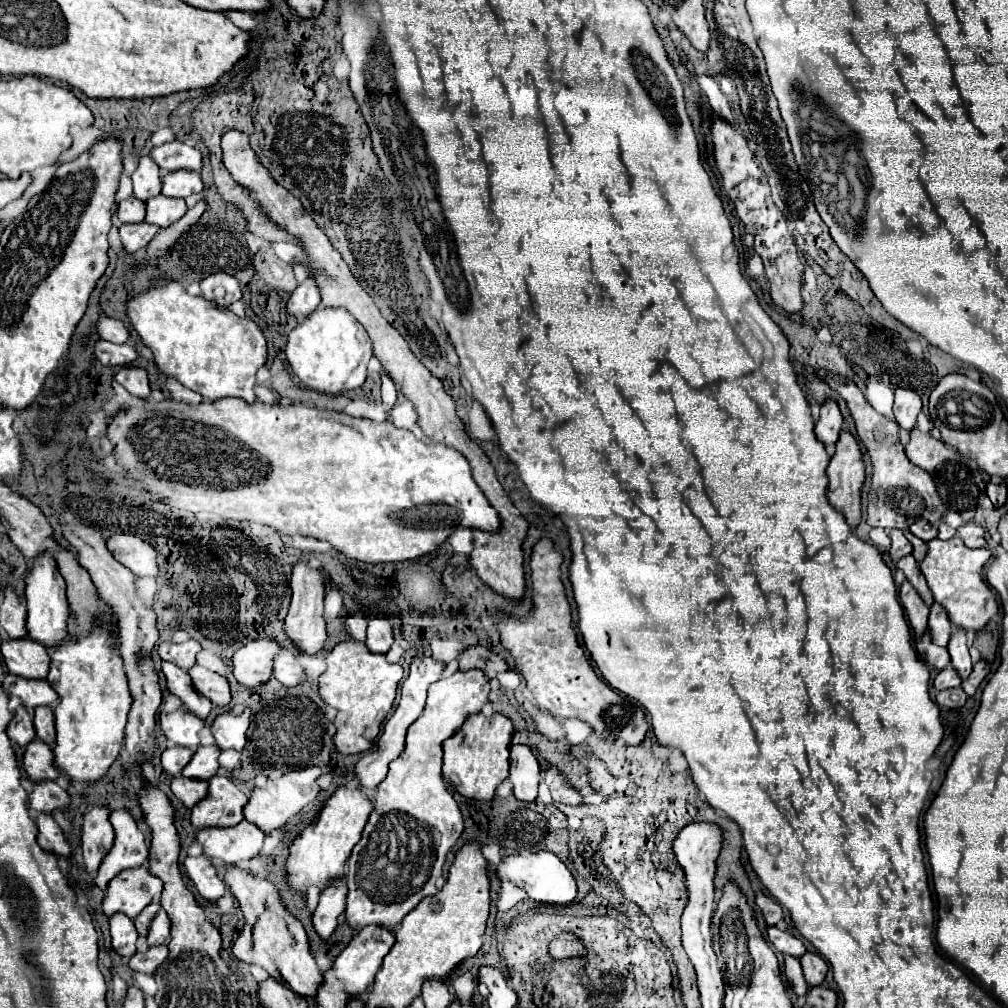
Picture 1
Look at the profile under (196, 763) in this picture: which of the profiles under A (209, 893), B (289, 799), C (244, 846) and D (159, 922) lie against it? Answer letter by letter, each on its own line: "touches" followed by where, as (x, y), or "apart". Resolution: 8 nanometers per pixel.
A: apart
B: apart
C: apart
D: apart

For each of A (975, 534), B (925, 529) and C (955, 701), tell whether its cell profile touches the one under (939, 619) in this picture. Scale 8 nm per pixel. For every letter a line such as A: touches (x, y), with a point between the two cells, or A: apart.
A: touches (946, 611)
B: apart
C: apart

